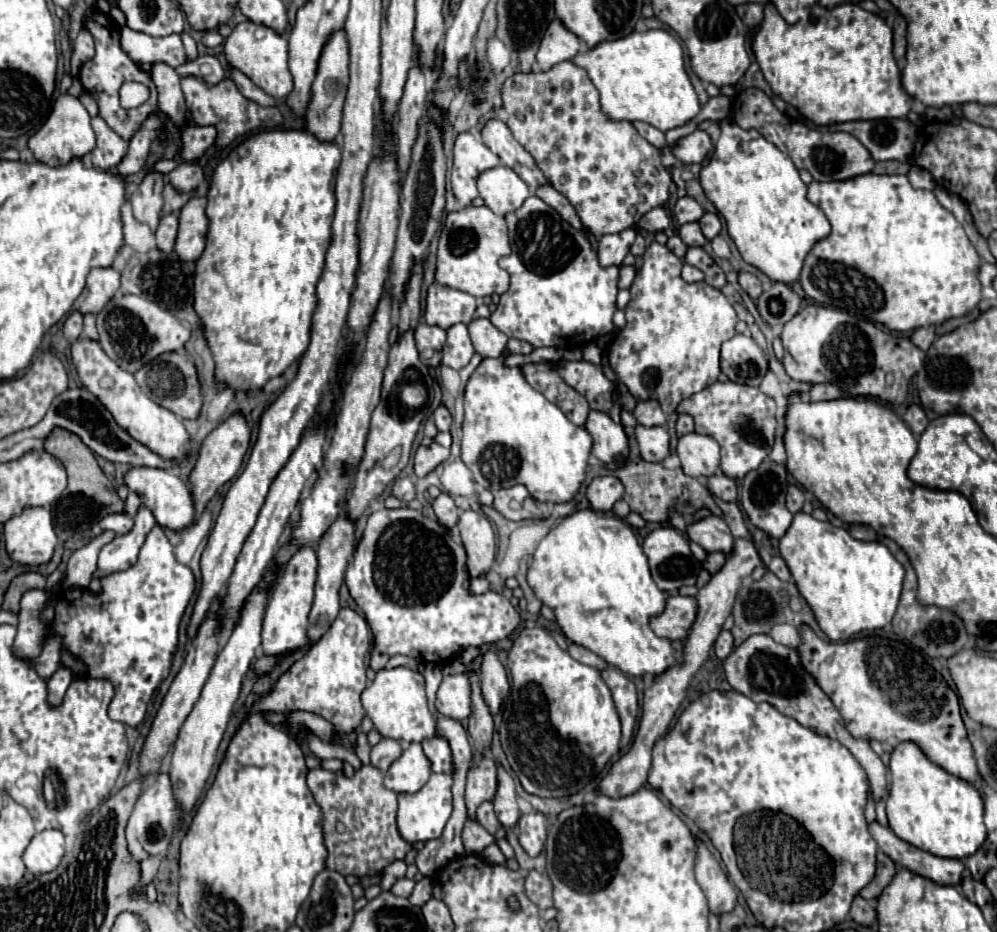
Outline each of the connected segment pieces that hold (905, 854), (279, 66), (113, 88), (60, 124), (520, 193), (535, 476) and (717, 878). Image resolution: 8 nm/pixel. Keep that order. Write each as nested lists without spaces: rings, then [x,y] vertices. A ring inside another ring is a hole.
[[[880,822],[868,824],[868,830],[872,838],[876,840],[878,848],[892,858],[896,866],[908,868],[920,876],[926,876],[938,884],[960,884],[964,866],[960,860],[954,858],[940,858],[926,850],[920,850],[916,846],[910,846],[908,842],[900,840],[890,828],[882,826]]]
[[[250,20],[238,24],[224,42],[224,56],[232,68],[246,74],[272,98],[282,100],[292,92],[292,74],[288,70],[288,40],[274,30],[258,26]]]
[[[92,12],[92,14],[84,20],[84,26],[86,26],[86,28],[90,30],[90,34],[94,36],[96,56],[92,58],[92,62],[86,62],[86,64],[82,66],[78,78],[80,78],[82,86],[84,86],[84,90],[90,92],[90,94],[94,96],[94,100],[98,102],[100,116],[104,118],[104,122],[106,122],[116,134],[120,134],[124,140],[130,140],[132,134],[140,128],[142,120],[148,118],[148,114],[158,112],[158,114],[162,116],[162,112],[160,112],[160,108],[158,108],[158,102],[156,102],[156,86],[154,86],[154,82],[150,80],[150,74],[144,72],[144,70],[140,70],[140,66],[138,66],[134,60],[130,60],[130,58],[122,52],[122,48],[120,48],[120,28],[116,30],[116,24],[114,24],[114,20],[112,20],[110,16],[100,14],[100,12]],[[124,82],[142,82],[142,84],[146,84],[148,90],[150,90],[150,98],[148,98],[142,106],[138,106],[138,108],[124,110],[124,108],[120,106],[120,100],[118,100],[118,90],[120,90],[120,86],[122,86]]]
[[[70,94],[58,96],[54,110],[44,122],[44,126],[28,140],[28,148],[32,150],[34,158],[50,166],[62,166],[68,164],[72,158],[82,158],[90,150],[94,150],[94,146],[96,146],[96,138],[90,126],[90,114],[82,106],[82,102]]]
[[[496,166],[480,172],[478,192],[484,204],[498,216],[514,212],[530,196],[526,182],[508,166]]]
[[[500,356],[498,360],[494,358],[482,358],[482,362],[478,364],[478,368],[472,372],[470,380],[466,382],[466,388],[464,388],[464,422],[462,422],[462,462],[470,468],[470,472],[474,474],[474,480],[482,486],[482,488],[488,488],[492,492],[500,490],[500,488],[510,488],[510,486],[516,486],[516,484],[522,484],[528,488],[530,496],[534,496],[534,500],[540,500],[540,502],[568,502],[576,496],[584,476],[586,476],[586,466],[588,466],[588,456],[590,456],[590,450],[592,450],[592,438],[588,434],[586,428],[582,426],[576,426],[572,424],[566,414],[552,402],[548,402],[540,392],[536,392],[528,382],[526,378],[522,376],[522,368],[516,366],[516,368],[508,368],[504,364],[504,358],[506,356]]]
[[[702,840],[696,842],[696,860],[694,860],[694,872],[700,888],[706,894],[710,910],[720,916],[722,912],[730,912],[736,906],[736,890],[722,872],[718,860],[712,856],[712,852],[706,848]]]

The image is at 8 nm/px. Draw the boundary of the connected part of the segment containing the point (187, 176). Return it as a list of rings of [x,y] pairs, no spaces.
[[[178,164],[170,174],[168,182],[178,190],[178,192],[192,192],[196,186],[204,180],[202,168],[198,164]]]

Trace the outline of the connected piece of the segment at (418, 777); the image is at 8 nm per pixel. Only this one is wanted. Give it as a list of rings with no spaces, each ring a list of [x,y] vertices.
[[[412,742],[404,748],[402,756],[394,760],[394,764],[388,768],[384,786],[392,792],[418,792],[430,778],[432,768],[430,760],[422,752],[422,746],[418,742]]]

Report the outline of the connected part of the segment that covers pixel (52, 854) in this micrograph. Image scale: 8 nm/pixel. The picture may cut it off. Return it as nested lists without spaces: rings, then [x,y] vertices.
[[[58,830],[38,832],[24,852],[24,862],[30,874],[52,872],[64,856],[64,834]]]

